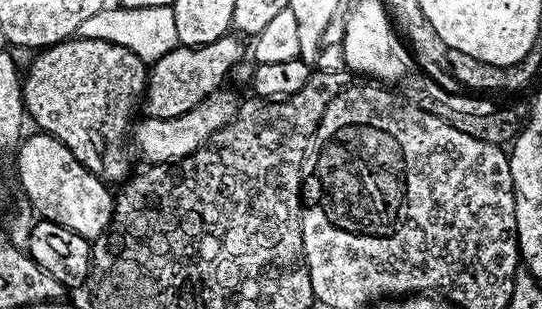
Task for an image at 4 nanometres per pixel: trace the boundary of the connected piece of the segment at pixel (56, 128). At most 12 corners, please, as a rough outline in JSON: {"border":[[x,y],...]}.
{"border":[[79,36],[34,57],[28,120],[102,181],[125,132],[146,62]]}

